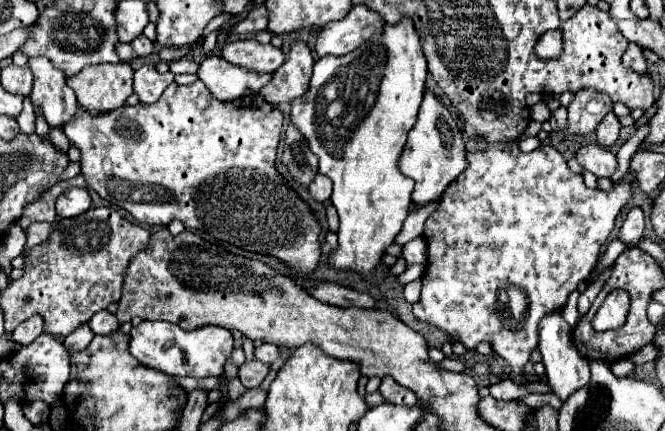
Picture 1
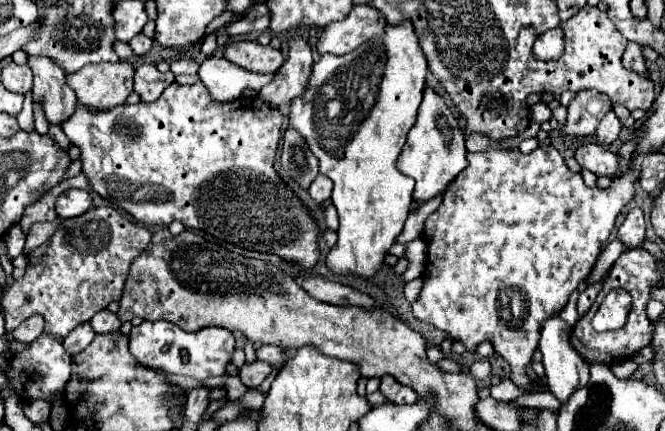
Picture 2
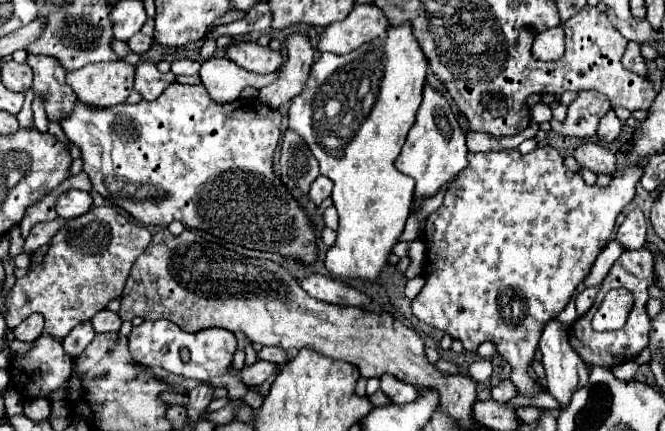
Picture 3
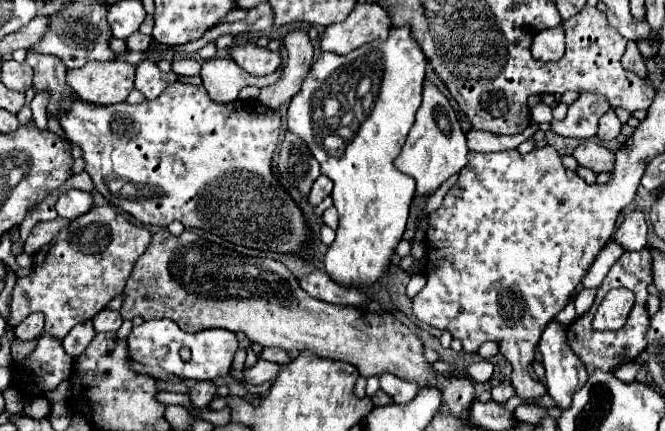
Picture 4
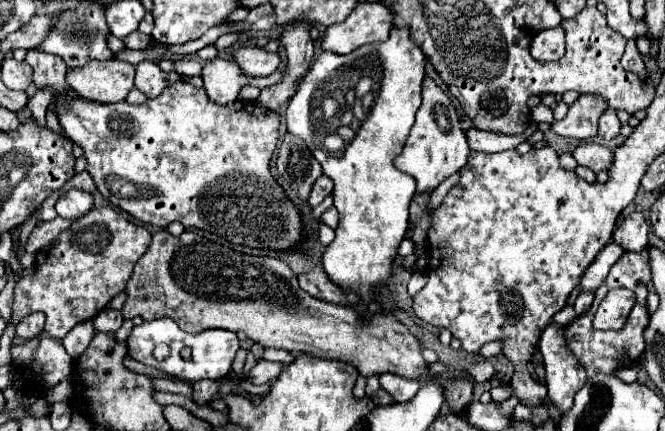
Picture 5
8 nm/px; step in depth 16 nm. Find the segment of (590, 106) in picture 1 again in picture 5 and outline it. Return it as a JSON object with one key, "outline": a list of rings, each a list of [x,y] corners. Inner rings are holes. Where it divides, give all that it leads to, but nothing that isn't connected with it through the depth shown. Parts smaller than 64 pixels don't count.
{"outline":[[[580,94],[580,98],[568,108],[568,114],[560,122],[552,122],[552,130],[560,136],[588,140],[598,132],[598,118],[608,110],[608,104],[600,96]]]}

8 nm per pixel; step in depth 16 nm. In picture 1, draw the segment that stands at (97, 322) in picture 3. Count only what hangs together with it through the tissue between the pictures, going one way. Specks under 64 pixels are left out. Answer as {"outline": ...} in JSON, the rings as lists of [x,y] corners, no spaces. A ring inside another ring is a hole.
{"outline":[[[100,310],[100,312],[96,312],[96,316],[92,316],[92,320],[88,322],[88,326],[90,326],[90,330],[92,330],[94,334],[100,334],[100,336],[112,334],[114,330],[120,328],[116,316],[110,314],[108,310]]]}

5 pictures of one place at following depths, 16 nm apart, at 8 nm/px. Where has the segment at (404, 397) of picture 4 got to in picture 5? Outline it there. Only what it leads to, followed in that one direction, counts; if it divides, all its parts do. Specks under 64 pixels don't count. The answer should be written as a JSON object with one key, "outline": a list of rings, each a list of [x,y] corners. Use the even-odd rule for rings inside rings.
{"outline":[[[382,374],[380,386],[394,398],[394,402],[408,402],[418,392],[420,384],[416,380],[406,380],[394,374]]]}

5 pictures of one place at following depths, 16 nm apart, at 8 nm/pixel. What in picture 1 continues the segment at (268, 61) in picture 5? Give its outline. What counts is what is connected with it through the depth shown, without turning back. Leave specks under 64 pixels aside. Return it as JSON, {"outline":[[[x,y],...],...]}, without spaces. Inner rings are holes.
{"outline":[[[234,40],[222,46],[222,58],[230,64],[244,66],[256,72],[274,72],[284,64],[286,56],[272,44],[260,44],[258,40]]]}

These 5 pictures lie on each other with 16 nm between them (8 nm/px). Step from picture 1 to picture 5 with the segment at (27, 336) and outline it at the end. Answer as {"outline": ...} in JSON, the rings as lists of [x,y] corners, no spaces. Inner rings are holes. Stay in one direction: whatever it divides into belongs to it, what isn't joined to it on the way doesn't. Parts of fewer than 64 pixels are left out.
{"outline":[[[36,312],[26,316],[18,326],[16,326],[16,336],[22,340],[32,340],[36,336],[40,336],[44,330],[44,314]]]}

